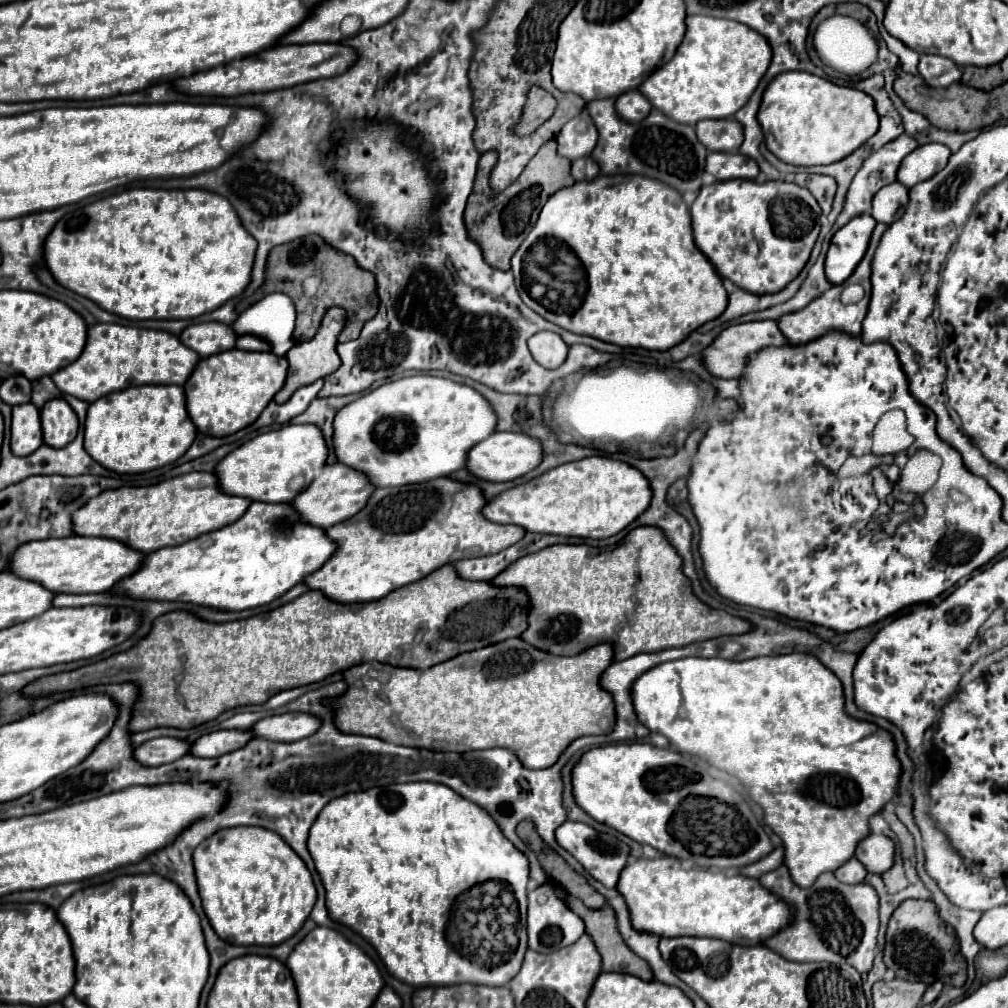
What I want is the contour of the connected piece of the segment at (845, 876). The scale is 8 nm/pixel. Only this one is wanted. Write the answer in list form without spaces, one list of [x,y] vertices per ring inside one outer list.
[[[851,858],[835,870],[835,876],[837,876],[837,880],[843,880],[843,884],[857,884],[857,882],[865,880],[867,870],[857,858]]]

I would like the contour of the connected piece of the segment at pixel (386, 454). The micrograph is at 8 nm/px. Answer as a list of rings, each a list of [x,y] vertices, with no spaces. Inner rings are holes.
[[[411,376],[387,382],[341,408],[333,420],[333,452],[337,462],[365,474],[375,488],[417,484],[463,468],[469,448],[493,434],[495,424],[491,404],[473,388],[437,376]]]

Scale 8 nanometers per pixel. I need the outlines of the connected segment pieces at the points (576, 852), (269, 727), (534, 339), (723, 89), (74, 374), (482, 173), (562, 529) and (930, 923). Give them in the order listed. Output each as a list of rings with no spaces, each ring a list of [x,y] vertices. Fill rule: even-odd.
[[[565,822],[561,824],[561,828],[557,828],[555,832],[557,842],[561,848],[565,848],[595,880],[599,880],[603,886],[607,888],[615,888],[621,870],[627,864],[627,856],[629,856],[629,846],[625,842],[621,842],[615,836],[609,834],[601,834],[597,830],[593,830],[591,826],[583,824],[583,822]]]
[[[293,712],[293,714],[279,714],[279,716],[267,716],[255,722],[249,732],[253,732],[253,738],[265,738],[265,740],[277,740],[277,742],[295,742],[305,736],[311,736],[317,732],[321,722],[315,716]]]
[[[537,332],[527,342],[533,358],[545,368],[559,368],[567,358],[567,344],[555,332]]]
[[[687,16],[687,34],[673,60],[657,68],[641,92],[653,108],[681,124],[697,124],[705,118],[729,118],[747,104],[771,64],[771,46],[767,38],[753,28],[711,16]]]
[[[95,324],[87,330],[87,344],[81,356],[53,374],[53,382],[63,394],[71,394],[85,402],[95,402],[97,398],[125,390],[129,386],[143,384],[177,384],[183,386],[199,356],[191,348],[185,348],[177,336],[161,330],[129,328],[119,324]]]
[[[545,142],[539,148],[539,152],[535,154],[535,158],[531,158],[527,168],[521,172],[521,176],[499,194],[493,194],[493,188],[489,182],[491,170],[495,164],[497,164],[497,152],[495,150],[481,154],[477,178],[475,178],[475,186],[473,186],[475,192],[471,192],[471,196],[467,200],[467,208],[465,208],[465,224],[467,224],[469,236],[481,246],[485,260],[489,260],[489,264],[493,268],[509,270],[511,268],[511,264],[509,264],[511,256],[521,246],[527,232],[531,232],[531,228],[535,226],[539,212],[541,212],[543,204],[547,202],[547,198],[553,192],[571,186],[575,180],[569,172],[571,162],[565,160],[563,156],[557,156],[557,144],[555,142]]]
[[[591,456],[561,464],[525,484],[513,486],[483,506],[483,516],[497,524],[515,524],[525,532],[609,538],[627,528],[651,502],[651,488],[641,472],[625,462],[605,456]]]
[[[905,900],[889,918],[887,944],[885,944],[885,964],[895,970],[897,978],[933,984],[941,980],[949,986],[963,986],[967,980],[967,962],[959,952],[959,942],[955,930],[945,924],[931,900]]]

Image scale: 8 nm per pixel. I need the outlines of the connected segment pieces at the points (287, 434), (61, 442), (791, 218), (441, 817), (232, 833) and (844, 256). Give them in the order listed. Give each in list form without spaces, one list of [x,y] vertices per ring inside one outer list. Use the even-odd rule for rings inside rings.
[[[289,424],[289,426],[283,426],[279,430],[259,434],[253,440],[241,444],[233,452],[229,452],[215,466],[215,476],[217,476],[217,482],[221,484],[221,492],[229,490],[231,496],[241,496],[241,498],[247,498],[251,502],[279,504],[279,502],[293,500],[301,490],[301,488],[295,488],[297,480],[301,482],[301,486],[307,486],[313,480],[313,476],[325,466],[325,460],[327,460],[327,444],[321,436],[321,430],[317,426],[311,426],[311,424]]]
[[[53,398],[41,410],[43,442],[51,448],[63,448],[77,436],[77,414],[63,398]]]
[[[729,180],[703,186],[697,200],[691,206],[693,218],[693,238],[697,248],[707,256],[715,266],[721,278],[729,278],[739,288],[751,294],[773,294],[783,290],[807,264],[811,248],[819,236],[819,216],[821,206],[797,184],[783,180],[775,182],[757,182],[757,180]]]
[[[407,782],[395,784],[389,790],[371,788],[365,792],[349,792],[337,800],[331,800],[317,816],[313,828],[309,830],[307,844],[311,858],[315,860],[321,882],[327,890],[327,910],[333,922],[339,922],[359,936],[363,936],[381,956],[387,972],[397,980],[421,988],[421,986],[451,986],[451,984],[489,984],[489,986],[505,986],[521,968],[523,956],[527,952],[527,934],[525,934],[525,918],[527,918],[527,882],[529,882],[529,860],[523,852],[519,852],[497,828],[497,824],[489,818],[489,814],[477,804],[461,798],[457,792],[449,790],[443,784],[435,782]]]
[[[257,826],[217,830],[193,854],[203,910],[223,940],[275,946],[291,938],[311,914],[317,890],[305,862],[277,836]]]
[[[861,214],[835,232],[825,260],[825,274],[831,284],[843,284],[853,274],[861,256],[865,256],[875,224],[871,214]]]

